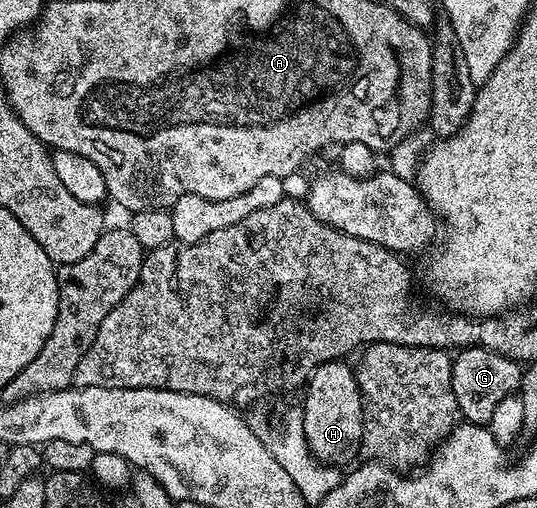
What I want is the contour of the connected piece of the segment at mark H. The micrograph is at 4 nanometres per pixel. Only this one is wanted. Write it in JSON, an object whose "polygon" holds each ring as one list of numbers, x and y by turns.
{"polygon":[[334,361,331,363,318,363,317,368,314,369,312,375,309,376,307,380,307,386,304,388,305,391,305,407,300,408,301,420,303,421,303,433,305,434,305,440,309,446,309,452,312,453,313,458,318,459,320,463,326,465,342,465,341,463,352,464,353,458,359,455,361,451,361,438,363,437,363,409,365,408,365,403,361,400,361,390,357,384,357,377,352,366,348,367,348,362,345,361]]}

